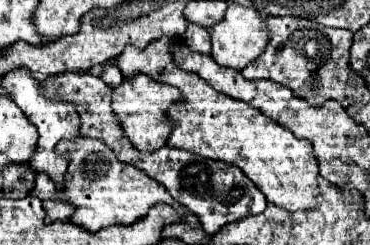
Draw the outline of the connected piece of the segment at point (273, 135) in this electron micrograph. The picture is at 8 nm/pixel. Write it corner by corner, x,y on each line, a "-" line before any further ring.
163,37
155,39
155,43
149,43
145,49
125,47
123,53
115,59
115,65
125,79
133,79
137,73
143,73
181,91
181,99
175,101
167,111
167,119
173,123
167,145
203,155
207,159
219,159
237,165
263,191
269,203
275,203
287,211
315,207
315,197
319,195
319,165
311,143
297,139
291,131
263,117
247,103
233,101
231,97
211,89
211,85
205,83
199,75
183,71
173,59
171,45
173,39

